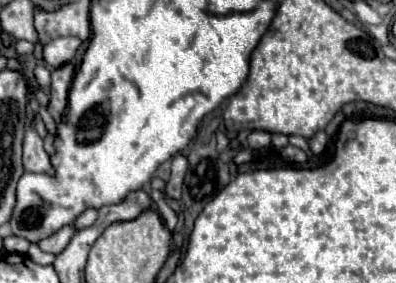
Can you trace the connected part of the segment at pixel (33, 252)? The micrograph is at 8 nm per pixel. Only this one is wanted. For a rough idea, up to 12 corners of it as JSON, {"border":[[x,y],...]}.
{"border":[[31,246],[27,256],[41,266],[53,264],[55,256]]}

